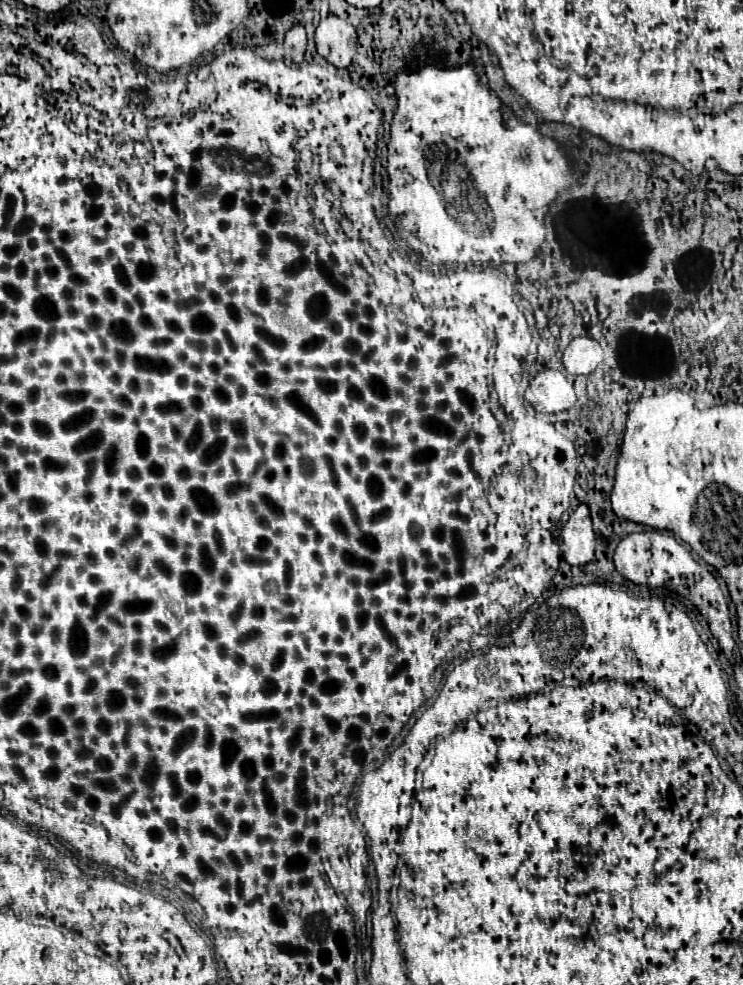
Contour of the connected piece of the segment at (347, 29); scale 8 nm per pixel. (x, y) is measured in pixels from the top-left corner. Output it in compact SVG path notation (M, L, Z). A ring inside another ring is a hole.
M326 16L316 26L316 50L336 68L348 68L354 58L356 32L354 26L340 16Z

